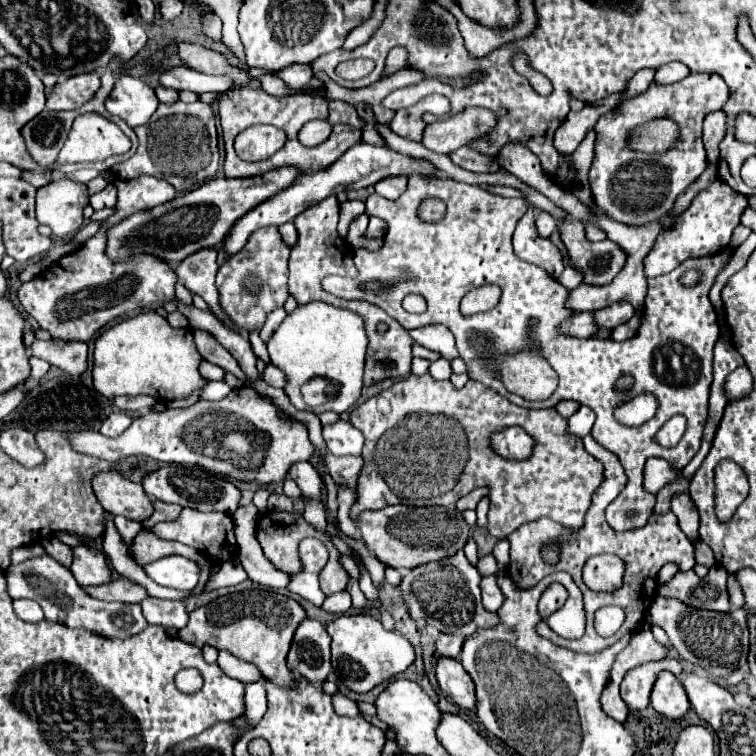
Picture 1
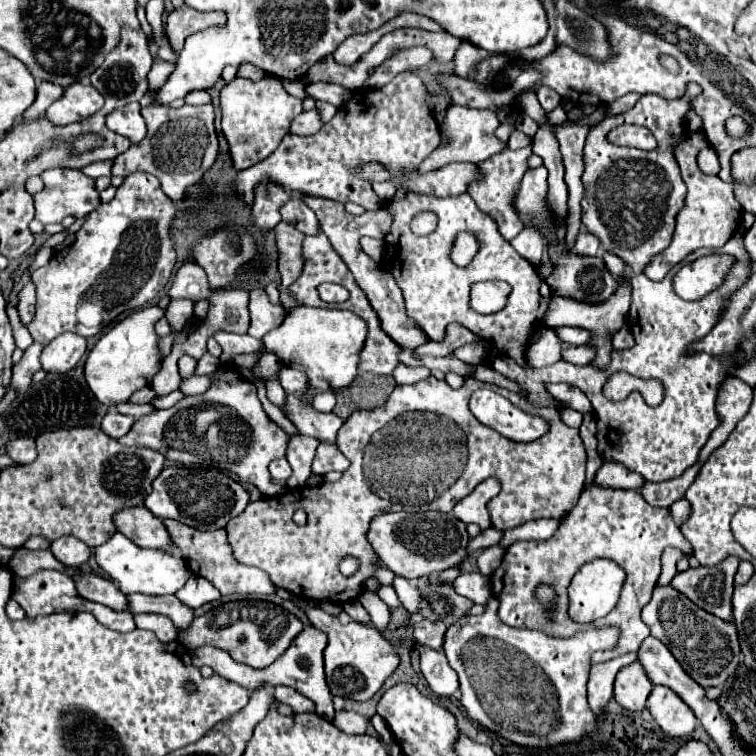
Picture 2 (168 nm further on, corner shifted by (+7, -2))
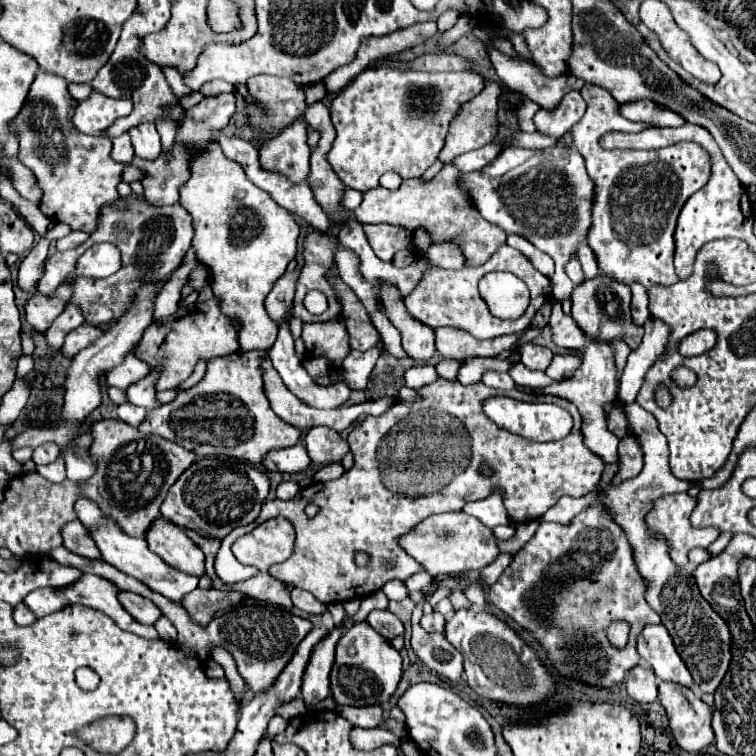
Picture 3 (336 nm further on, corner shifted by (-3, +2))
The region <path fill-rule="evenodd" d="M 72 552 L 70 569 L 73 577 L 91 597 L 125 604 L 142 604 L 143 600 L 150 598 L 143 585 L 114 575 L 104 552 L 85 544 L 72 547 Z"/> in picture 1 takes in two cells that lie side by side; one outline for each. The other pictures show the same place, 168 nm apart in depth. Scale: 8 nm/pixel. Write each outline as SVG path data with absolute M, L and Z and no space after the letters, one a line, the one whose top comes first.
M87 545L72 547L71 572L81 587L104 587L114 575L104 552Z
M113 575L111 583L104 587L84 587L91 597L104 601L124 602L125 604L142 604L143 600L150 598L143 585L136 584L120 575Z

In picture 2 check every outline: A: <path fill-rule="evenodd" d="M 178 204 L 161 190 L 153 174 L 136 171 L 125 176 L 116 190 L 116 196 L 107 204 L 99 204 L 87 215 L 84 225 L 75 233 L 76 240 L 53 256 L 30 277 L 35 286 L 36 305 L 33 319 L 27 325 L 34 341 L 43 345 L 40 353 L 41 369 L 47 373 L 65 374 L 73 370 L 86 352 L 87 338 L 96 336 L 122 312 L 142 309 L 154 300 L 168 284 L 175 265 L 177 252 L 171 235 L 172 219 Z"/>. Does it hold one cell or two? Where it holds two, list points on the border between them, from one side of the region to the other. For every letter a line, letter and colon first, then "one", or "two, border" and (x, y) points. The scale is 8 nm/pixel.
A: two, border (86, 338), (78, 333), (63, 331), (43, 345)

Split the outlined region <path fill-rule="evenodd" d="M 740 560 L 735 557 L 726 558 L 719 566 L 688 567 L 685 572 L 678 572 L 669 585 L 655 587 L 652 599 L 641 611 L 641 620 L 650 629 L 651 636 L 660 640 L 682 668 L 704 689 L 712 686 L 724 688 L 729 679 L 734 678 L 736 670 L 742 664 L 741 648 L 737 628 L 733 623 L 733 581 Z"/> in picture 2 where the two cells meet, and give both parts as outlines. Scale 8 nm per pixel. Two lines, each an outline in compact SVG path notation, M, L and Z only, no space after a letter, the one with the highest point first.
M726 558L719 566L688 567L685 572L678 572L669 585L691 600L709 614L725 621L733 621L733 581L740 560Z
M671 585L655 587L652 599L648 604L645 604L641 611L641 620L649 627L651 636L660 640L672 652L682 668L704 689L712 686L724 688L726 682L735 677L737 668L742 664L741 648L735 623L722 620L718 616L696 607L694 602L691 602L684 594L680 594L680 591L676 591Z

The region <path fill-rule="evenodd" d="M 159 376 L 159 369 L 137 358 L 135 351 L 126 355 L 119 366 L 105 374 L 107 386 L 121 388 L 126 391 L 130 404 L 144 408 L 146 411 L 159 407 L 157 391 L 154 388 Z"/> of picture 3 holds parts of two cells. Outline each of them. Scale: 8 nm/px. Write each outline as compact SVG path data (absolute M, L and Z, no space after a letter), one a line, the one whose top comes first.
M133 351L126 355L126 359L119 366L105 374L105 382L107 386L121 388L121 390L126 391L131 384L148 376L150 370L151 364L139 360L135 355L135 351Z
M152 368L148 373L148 376L131 384L128 389L126 389L125 393L128 402L144 408L146 411L159 407L161 404L157 401L157 391L154 388L158 376L159 369Z

